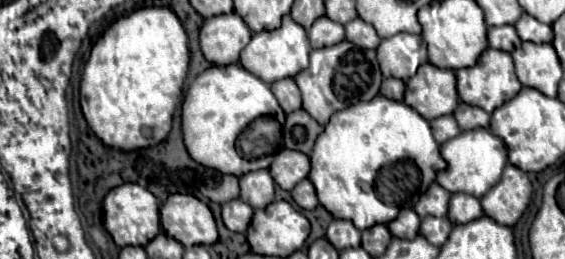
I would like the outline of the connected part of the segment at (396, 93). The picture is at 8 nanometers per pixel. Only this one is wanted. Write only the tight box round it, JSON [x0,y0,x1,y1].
[381,79,405,101]

